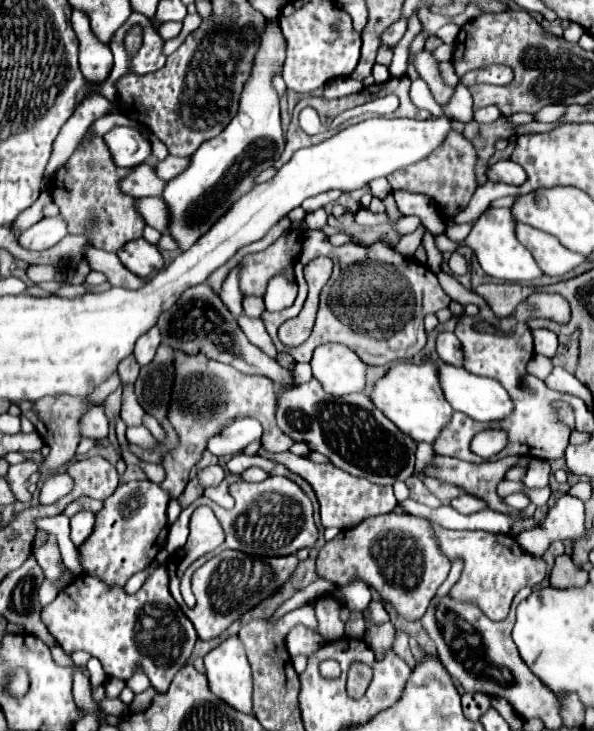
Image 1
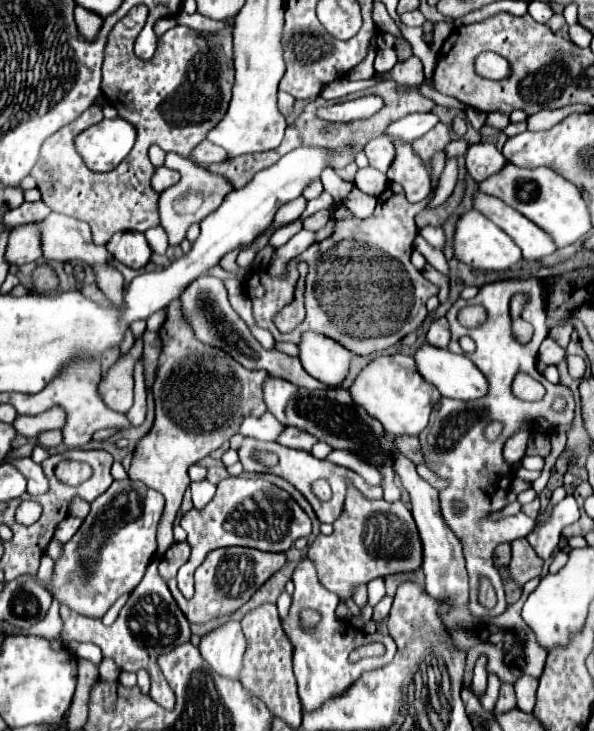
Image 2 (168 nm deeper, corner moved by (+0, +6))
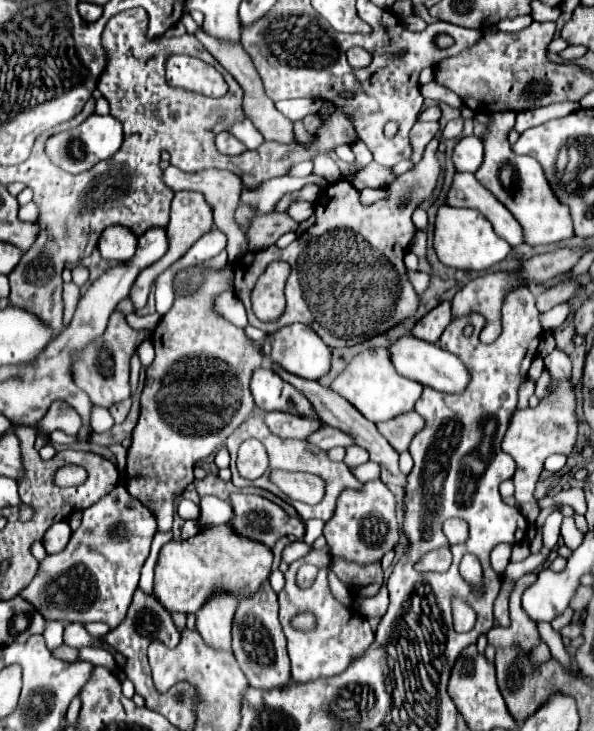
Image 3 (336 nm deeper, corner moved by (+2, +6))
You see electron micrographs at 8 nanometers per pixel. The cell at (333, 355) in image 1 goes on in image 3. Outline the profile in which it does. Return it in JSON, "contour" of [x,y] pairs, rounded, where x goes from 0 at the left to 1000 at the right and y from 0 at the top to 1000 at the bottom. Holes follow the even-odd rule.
{"contour":[[[492,443],[492,446],[481,446],[478,451],[451,457],[444,468],[444,479],[478,506],[515,520],[539,520],[545,512],[556,509],[556,501],[559,501],[559,479],[515,443]]]}

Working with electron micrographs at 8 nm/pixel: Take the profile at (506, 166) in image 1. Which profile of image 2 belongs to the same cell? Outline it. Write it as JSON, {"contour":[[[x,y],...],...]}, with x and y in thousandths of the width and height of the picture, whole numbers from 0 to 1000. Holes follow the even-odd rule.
{"contour":[[[825,194],[791,197],[785,208],[785,233],[795,246],[811,249],[815,244],[835,238],[852,224],[852,216]]]}

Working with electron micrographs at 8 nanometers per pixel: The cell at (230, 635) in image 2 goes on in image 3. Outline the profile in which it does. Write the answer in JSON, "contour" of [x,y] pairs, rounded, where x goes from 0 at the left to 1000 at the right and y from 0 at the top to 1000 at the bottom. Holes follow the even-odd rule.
{"contour":[[[360,813],[330,837],[330,862],[360,889],[391,889],[391,848],[401,821],[394,813]]]}

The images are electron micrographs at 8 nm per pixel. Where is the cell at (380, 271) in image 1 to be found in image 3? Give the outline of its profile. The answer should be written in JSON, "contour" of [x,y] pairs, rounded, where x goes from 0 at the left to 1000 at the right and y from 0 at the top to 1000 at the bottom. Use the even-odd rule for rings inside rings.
{"contour":[[[727,192],[697,233],[673,238],[653,254],[653,268],[626,282],[609,285],[603,260],[582,246],[549,254],[529,276],[532,306],[519,317],[502,323],[478,342],[455,337],[448,342],[414,345],[404,350],[391,364],[394,399],[414,419],[421,443],[444,454],[468,454],[478,446],[508,440],[535,454],[552,473],[579,476],[650,457],[684,435],[697,432],[707,405],[697,399],[697,391],[687,383],[680,347],[687,345],[687,334],[700,320],[694,290],[731,265],[741,244],[744,230],[734,208],[737,192]],[[684,257],[697,260],[697,271],[680,287],[673,287],[670,274],[684,265]],[[461,356],[481,356],[492,364],[481,386],[481,427],[465,440],[438,440],[424,427],[421,402],[434,378]]]}

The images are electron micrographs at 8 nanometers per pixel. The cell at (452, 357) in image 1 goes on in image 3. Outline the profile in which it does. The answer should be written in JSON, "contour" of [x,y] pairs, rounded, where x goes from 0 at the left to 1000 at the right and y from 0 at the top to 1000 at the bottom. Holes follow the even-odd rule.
{"contour":[[[744,413],[737,421],[731,421],[727,427],[721,427],[697,449],[694,449],[694,460],[737,471],[747,449],[758,443],[761,430],[758,430],[758,413]]]}

